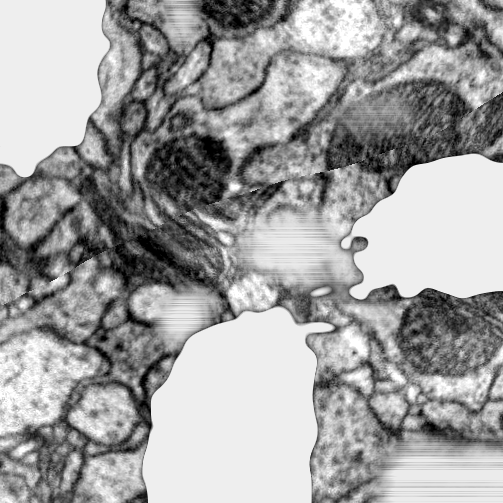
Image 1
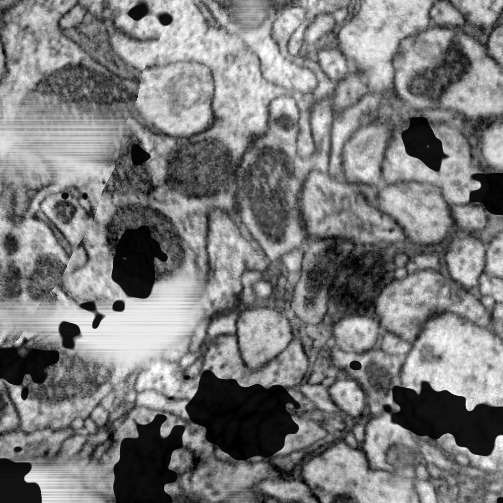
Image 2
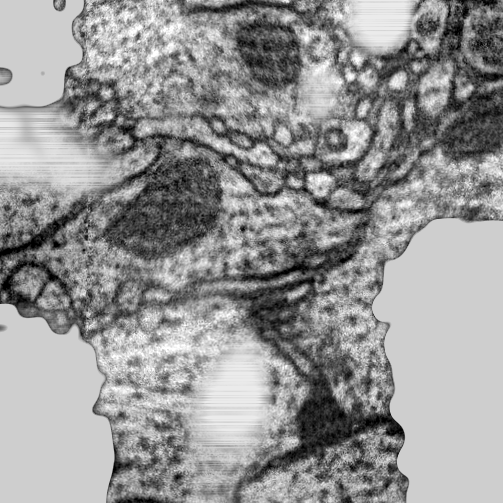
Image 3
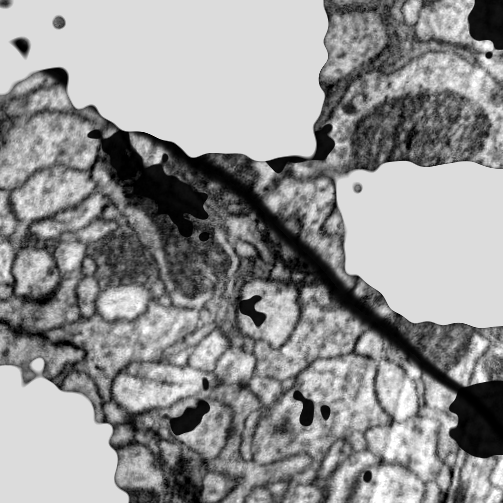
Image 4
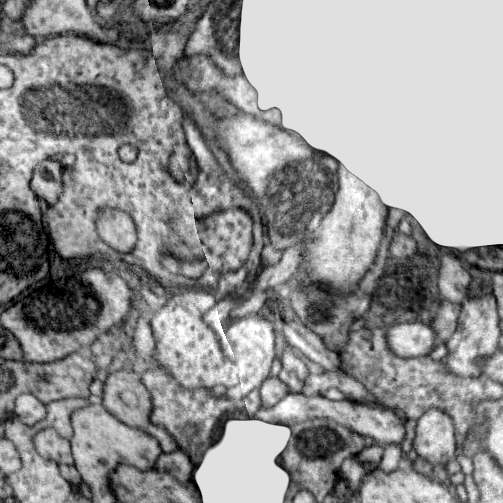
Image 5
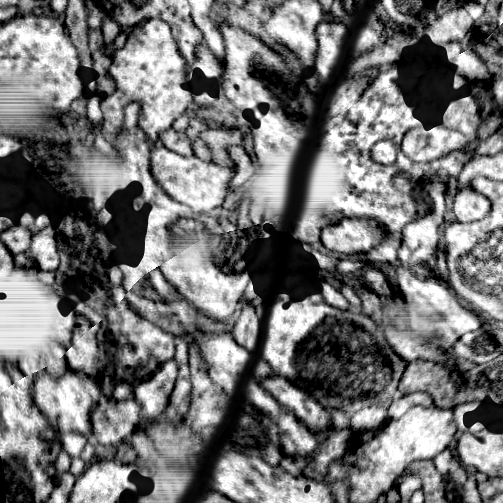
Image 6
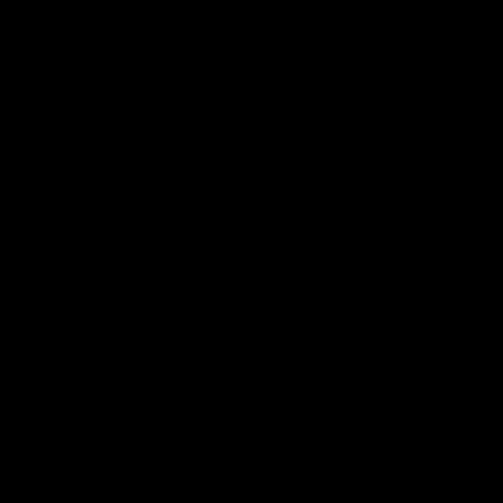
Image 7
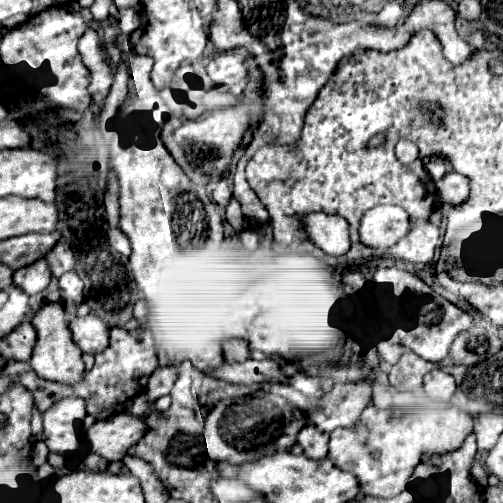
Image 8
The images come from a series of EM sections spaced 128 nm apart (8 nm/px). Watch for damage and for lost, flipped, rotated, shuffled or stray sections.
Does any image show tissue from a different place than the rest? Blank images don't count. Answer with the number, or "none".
3

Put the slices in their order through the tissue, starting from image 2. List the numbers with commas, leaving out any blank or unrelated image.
2, 1, 4, 5, 8, 6

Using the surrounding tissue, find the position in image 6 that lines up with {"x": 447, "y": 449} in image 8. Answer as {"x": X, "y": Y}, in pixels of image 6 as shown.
{"x": 434, "y": 446}

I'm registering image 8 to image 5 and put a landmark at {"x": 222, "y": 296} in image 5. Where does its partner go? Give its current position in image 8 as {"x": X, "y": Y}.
{"x": 279, "y": 246}

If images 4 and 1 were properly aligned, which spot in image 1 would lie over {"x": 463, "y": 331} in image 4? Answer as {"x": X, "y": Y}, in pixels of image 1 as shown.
{"x": 487, "y": 332}

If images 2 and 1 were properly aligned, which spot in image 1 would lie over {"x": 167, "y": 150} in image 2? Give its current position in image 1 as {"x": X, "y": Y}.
{"x": 307, "y": 142}

